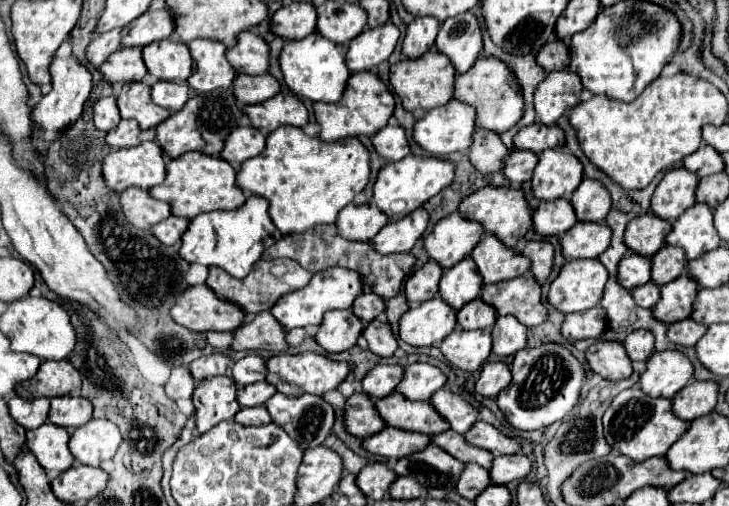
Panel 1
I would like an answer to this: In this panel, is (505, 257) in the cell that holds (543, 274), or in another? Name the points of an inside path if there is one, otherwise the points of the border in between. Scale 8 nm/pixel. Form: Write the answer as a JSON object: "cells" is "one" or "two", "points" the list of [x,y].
{"cells":"two","points":[[518,252],[521,256],[526,256],[531,261],[530,273]]}

